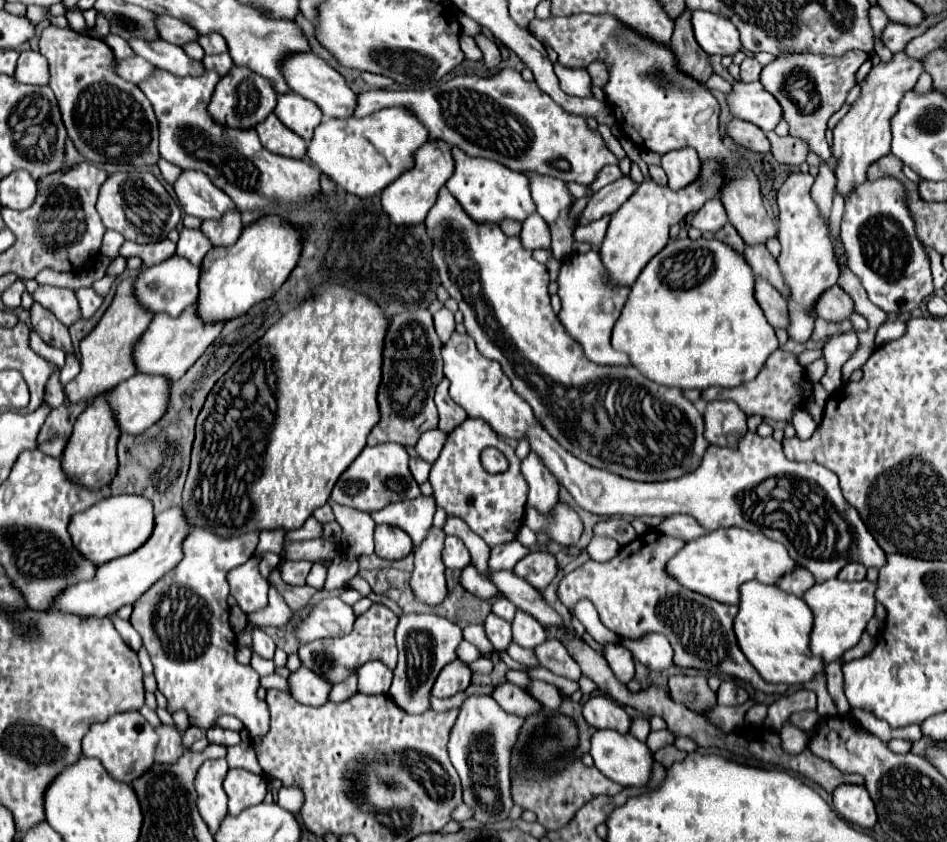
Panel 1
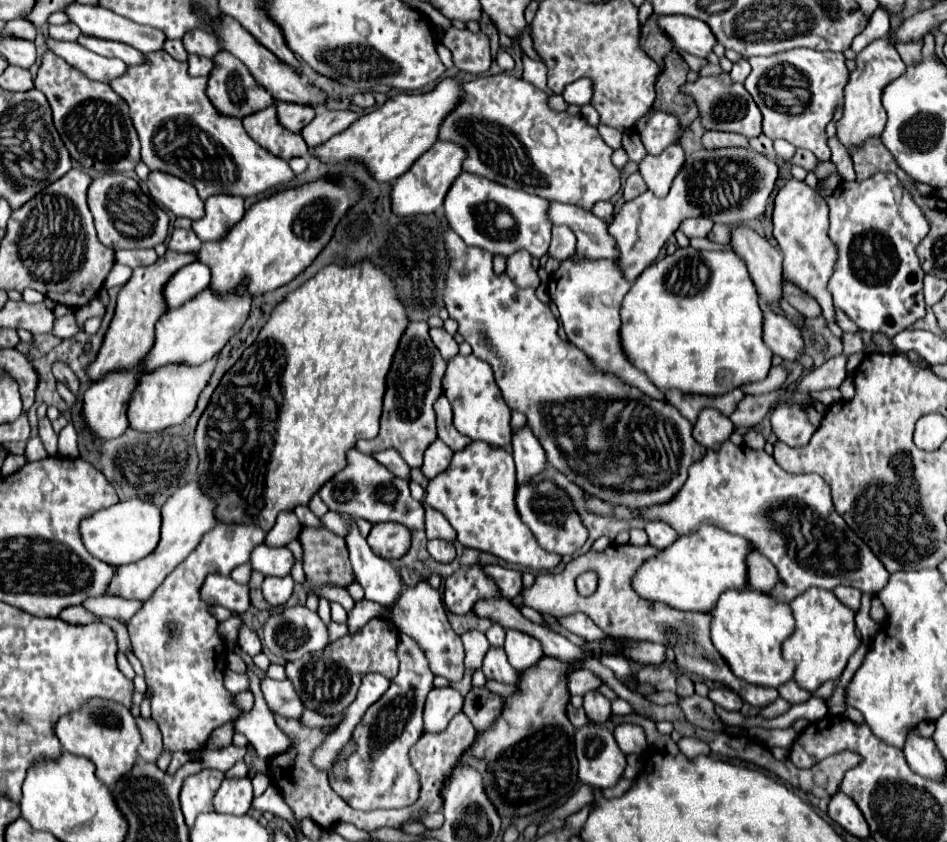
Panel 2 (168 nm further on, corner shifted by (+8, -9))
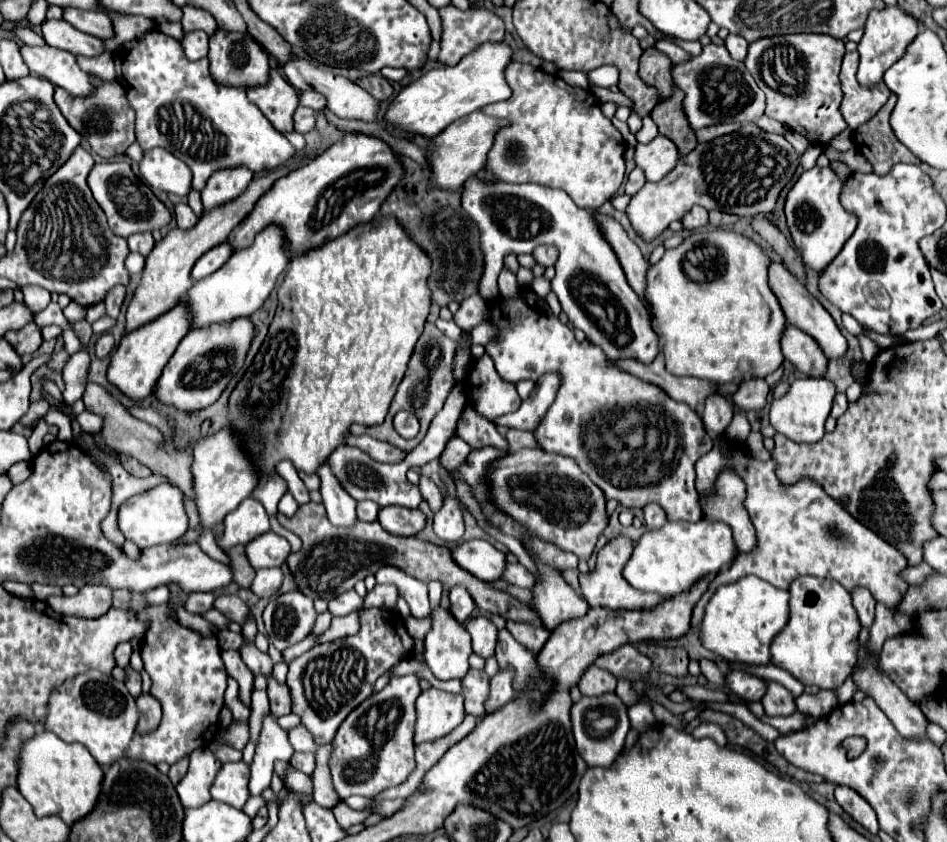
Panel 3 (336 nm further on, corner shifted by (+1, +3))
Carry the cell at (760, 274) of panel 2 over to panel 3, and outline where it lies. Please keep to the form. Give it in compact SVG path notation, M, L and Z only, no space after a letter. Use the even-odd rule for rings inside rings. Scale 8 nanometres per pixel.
M779 262L769 264L769 286L771 286L773 294L777 296L787 320L791 324L795 324L797 328L801 328L803 332L811 334L817 340L817 344L821 346L821 350L825 352L827 358L841 358L845 354L847 340L839 332L839 328L837 328L835 320L831 318L831 314L821 306L821 302L801 282L797 282L797 278L783 264L779 264Z

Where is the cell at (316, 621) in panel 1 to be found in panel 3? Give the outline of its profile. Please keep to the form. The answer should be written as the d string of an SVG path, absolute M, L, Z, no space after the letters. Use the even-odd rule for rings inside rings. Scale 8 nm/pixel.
M287 592L269 598L263 622L269 642L285 650L307 638L315 626L317 612L313 600L303 592Z

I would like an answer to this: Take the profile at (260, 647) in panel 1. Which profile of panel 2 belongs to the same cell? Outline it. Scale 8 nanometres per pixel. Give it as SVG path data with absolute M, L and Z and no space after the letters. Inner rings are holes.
M240 626L238 644L240 644L240 648L242 648L248 656L254 656L254 654L262 652L262 644L260 644L258 636L256 636L248 626Z

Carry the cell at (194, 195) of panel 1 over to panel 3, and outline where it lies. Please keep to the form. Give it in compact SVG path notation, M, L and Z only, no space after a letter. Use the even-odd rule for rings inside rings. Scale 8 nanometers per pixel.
M153 148L151 152L145 152L145 158L139 162L139 172L151 188L181 198L191 192L191 170L165 148Z

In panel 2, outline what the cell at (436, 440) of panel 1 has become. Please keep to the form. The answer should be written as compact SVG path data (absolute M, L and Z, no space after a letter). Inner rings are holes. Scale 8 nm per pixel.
M438 438L434 440L428 450L424 452L424 464L422 464L422 472L426 478L434 478L440 472L444 472L448 468L448 462L452 460L454 452Z

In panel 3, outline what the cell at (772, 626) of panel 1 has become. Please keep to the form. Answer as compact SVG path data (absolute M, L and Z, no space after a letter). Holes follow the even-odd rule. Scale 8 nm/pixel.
M745 576L733 584L717 588L705 608L701 622L703 646L727 662L741 662L751 666L771 664L771 642L785 628L789 620L789 592L771 588L771 584Z

